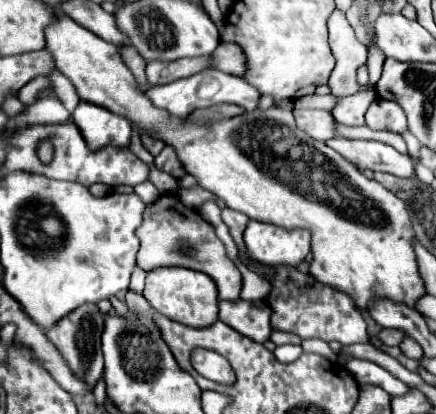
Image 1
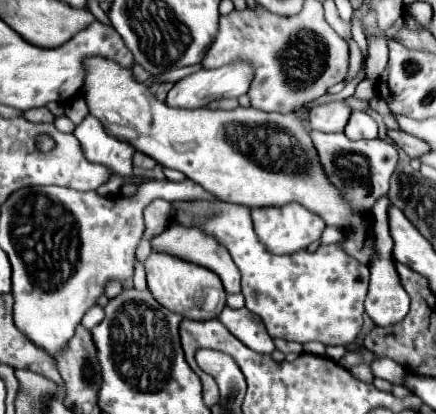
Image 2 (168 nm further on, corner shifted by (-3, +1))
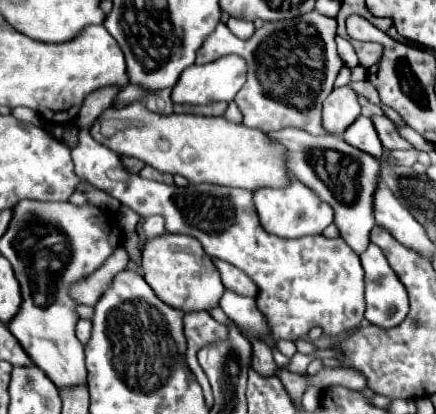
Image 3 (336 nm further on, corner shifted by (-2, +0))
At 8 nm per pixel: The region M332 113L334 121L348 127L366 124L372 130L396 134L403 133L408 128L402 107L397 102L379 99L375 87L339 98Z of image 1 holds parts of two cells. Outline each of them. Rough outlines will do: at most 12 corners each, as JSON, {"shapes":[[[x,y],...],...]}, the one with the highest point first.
{"shapes":[[[375,87],[339,98],[334,121],[364,126],[365,114],[377,98]],[[377,98],[365,114],[375,131],[407,130],[397,102]]]}

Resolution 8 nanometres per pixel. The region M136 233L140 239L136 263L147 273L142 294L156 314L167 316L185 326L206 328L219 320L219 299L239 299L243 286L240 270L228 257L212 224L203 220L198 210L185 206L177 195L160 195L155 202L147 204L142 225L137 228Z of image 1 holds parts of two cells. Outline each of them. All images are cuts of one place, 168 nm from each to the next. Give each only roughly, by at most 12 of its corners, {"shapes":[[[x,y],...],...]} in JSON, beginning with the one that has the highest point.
{"shapes":[[[177,195],[147,204],[136,263],[208,274],[239,299],[242,274],[212,224]],[[149,270],[142,294],[156,314],[206,328],[219,320],[206,273]]]}

